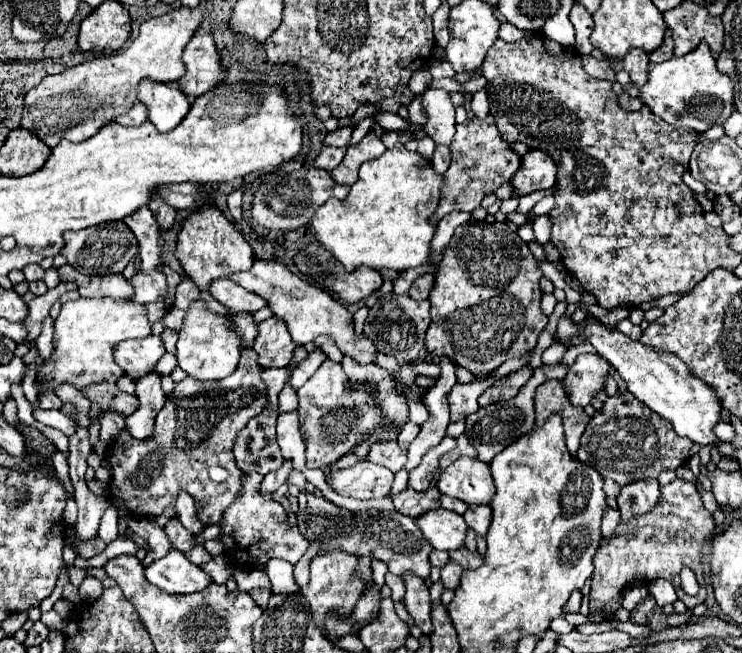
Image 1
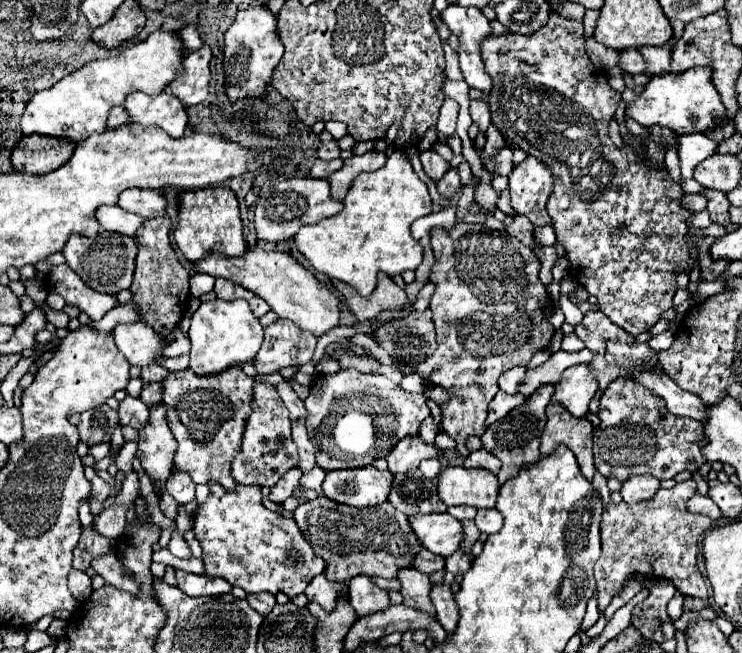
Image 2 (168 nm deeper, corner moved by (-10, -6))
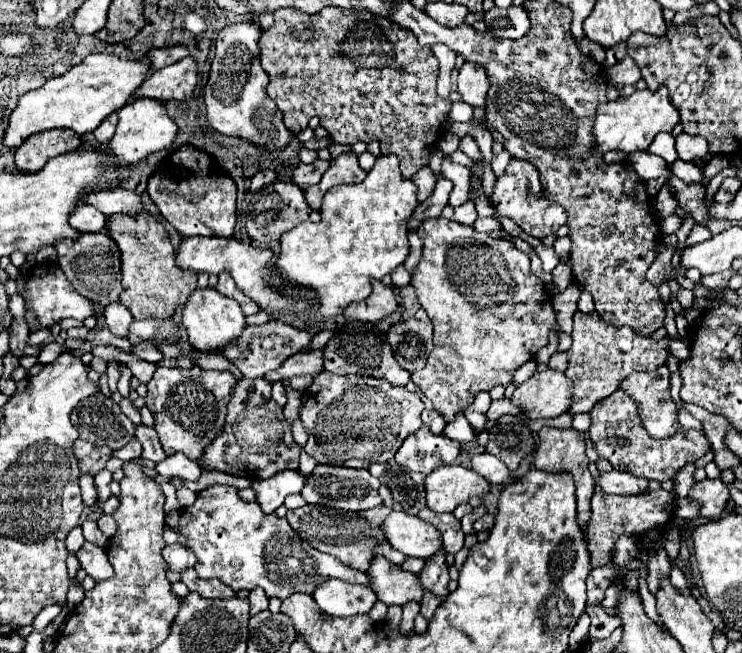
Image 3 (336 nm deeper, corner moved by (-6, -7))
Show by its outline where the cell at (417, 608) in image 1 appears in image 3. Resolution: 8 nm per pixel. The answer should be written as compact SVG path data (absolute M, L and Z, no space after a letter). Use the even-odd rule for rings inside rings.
M376 556L366 570L368 578L372 578L372 588L380 602L390 604L406 604L410 600L422 600L422 586L416 574L404 572L400 566L388 562L384 556Z

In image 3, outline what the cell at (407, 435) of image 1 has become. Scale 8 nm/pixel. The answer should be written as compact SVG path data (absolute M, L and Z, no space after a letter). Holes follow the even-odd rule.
M424 410L422 412L422 420L424 420L424 424L430 426L432 434L442 434L442 430L446 428L444 416L438 410Z

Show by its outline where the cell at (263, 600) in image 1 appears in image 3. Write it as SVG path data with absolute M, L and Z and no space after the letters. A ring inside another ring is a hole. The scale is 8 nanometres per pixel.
M254 588L254 590L250 590L248 602L250 602L250 614L252 614L252 616L254 616L254 614L258 614L260 610L268 608L268 598L266 598L264 590L260 590L260 588Z

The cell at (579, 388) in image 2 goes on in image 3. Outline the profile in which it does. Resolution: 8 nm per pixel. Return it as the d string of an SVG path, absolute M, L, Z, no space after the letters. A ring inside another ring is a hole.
M544 370L518 386L510 398L526 418L556 418L568 410L572 398L572 382L558 370Z

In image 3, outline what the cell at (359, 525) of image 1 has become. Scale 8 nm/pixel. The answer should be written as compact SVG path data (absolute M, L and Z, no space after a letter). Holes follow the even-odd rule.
M306 504L302 508L288 510L286 518L288 518L290 526L300 534L300 538L304 538L310 546L314 546L320 552L336 556L350 568L366 572L368 564L374 558L374 552L372 552L374 542L384 540L380 524L382 524L382 520L386 520L388 514L390 514L390 508L384 508L384 506L372 508L366 512L344 512L344 510L334 510L334 508L326 508L326 506Z

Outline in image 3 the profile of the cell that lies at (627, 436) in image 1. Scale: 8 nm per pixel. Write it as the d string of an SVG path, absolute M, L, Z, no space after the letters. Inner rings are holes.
M616 390L608 398L602 398L600 402L594 404L592 426L588 432L596 444L598 456L610 460L614 470L622 470L632 476L642 476L646 480L658 480L658 482L672 480L674 474L684 464L698 460L710 448L706 436L698 430L688 430L686 434L678 432L666 440L652 438L640 422L638 404L624 390Z

